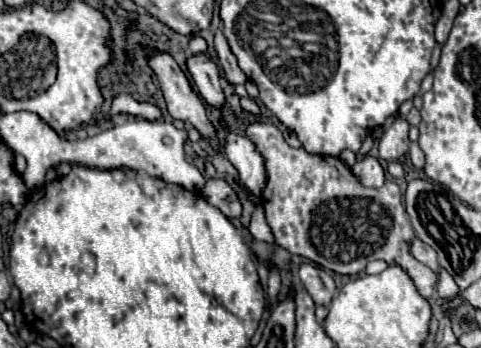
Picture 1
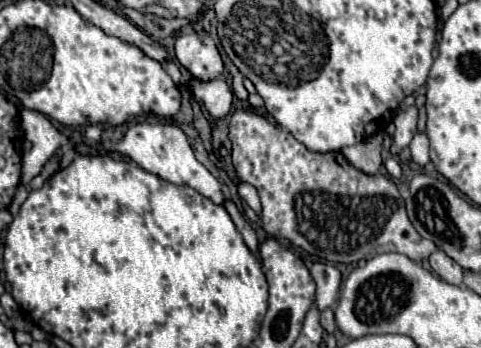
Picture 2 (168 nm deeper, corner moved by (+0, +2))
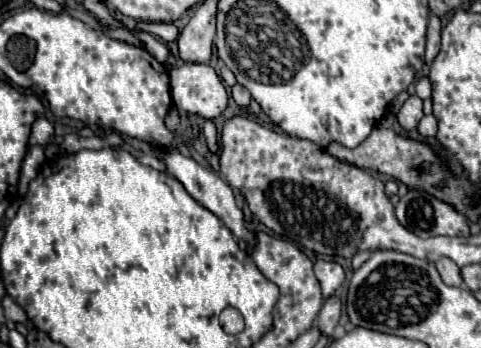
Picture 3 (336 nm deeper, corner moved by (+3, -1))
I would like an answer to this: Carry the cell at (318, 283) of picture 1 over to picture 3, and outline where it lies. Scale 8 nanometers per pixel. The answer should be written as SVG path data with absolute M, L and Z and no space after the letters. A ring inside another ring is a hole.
M317 260L315 262L315 274L321 284L323 296L333 296L335 290L343 284L345 280L345 270L337 262L327 262L327 260Z

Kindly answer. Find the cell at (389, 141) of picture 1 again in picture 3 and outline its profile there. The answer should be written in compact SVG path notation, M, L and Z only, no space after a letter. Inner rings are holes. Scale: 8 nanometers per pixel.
M409 96L409 100L403 104L403 108L399 110L397 114L397 120L399 124L405 128L405 130L413 130L419 120L423 118L423 100L419 96Z

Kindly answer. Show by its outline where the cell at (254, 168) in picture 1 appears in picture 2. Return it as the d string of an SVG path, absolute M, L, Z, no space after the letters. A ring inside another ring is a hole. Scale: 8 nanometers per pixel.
M216 79L210 83L194 81L190 83L194 97L200 99L200 103L206 107L206 111L212 115L212 119L224 119L232 107L232 91L226 81Z

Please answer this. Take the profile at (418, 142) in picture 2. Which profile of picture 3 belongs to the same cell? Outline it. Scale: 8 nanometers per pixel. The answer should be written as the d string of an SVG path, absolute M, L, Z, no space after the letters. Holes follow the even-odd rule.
M433 114L421 118L421 122L419 122L419 132L421 132L423 136L435 136L435 134L437 134L437 120L435 120Z

